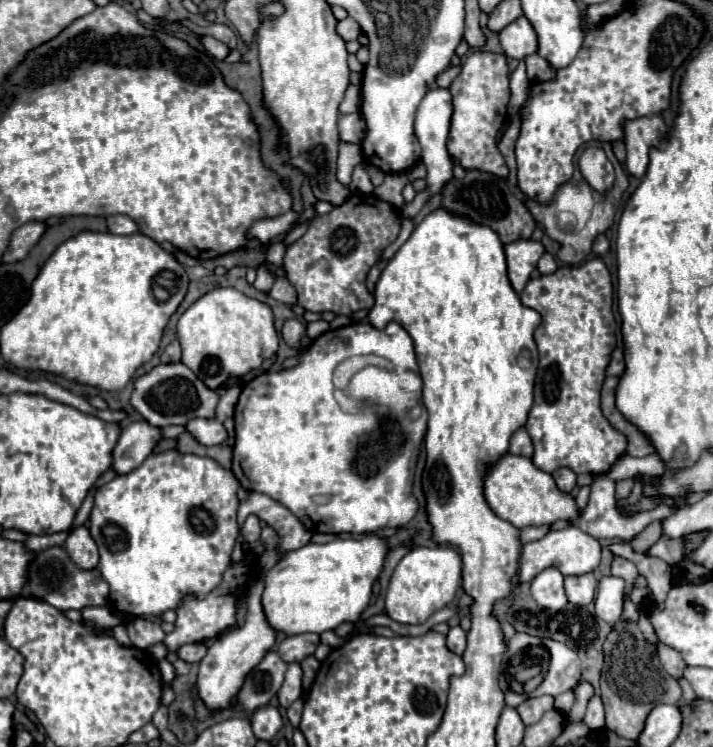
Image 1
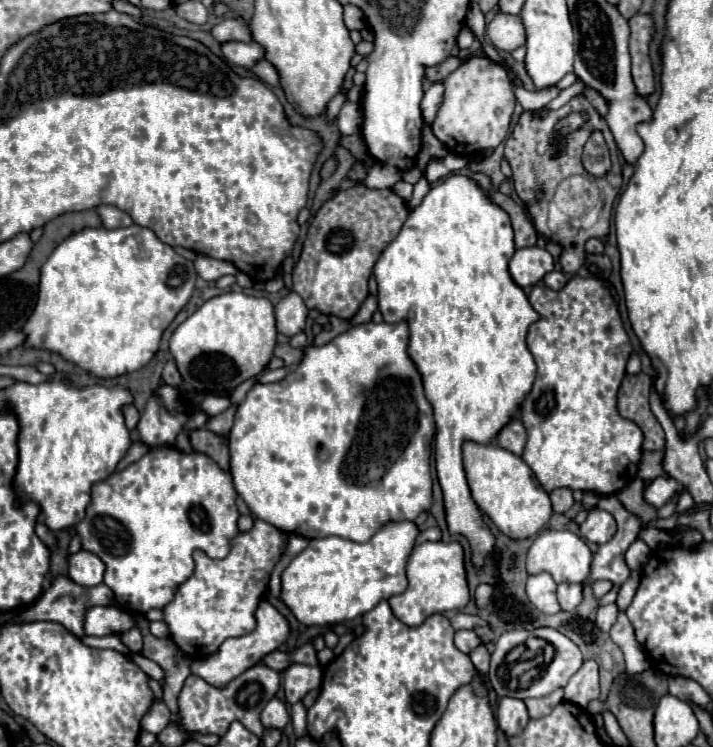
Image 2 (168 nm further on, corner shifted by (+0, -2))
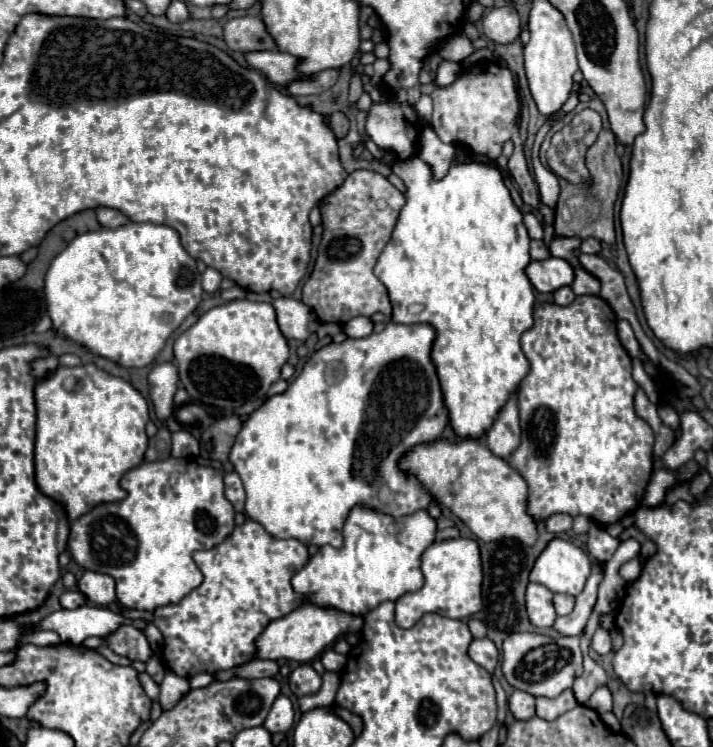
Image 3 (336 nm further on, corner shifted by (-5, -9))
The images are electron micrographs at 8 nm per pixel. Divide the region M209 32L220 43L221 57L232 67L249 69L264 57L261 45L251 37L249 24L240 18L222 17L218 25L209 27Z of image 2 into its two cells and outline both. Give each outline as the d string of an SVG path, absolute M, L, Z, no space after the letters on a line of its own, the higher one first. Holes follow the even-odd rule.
M222 17L218 25L209 27L209 32L220 44L226 43L228 41L253 41L249 24L240 18L232 19Z
M228 41L220 44L221 57L225 58L232 67L252 67L256 61L263 59L264 50L255 41Z

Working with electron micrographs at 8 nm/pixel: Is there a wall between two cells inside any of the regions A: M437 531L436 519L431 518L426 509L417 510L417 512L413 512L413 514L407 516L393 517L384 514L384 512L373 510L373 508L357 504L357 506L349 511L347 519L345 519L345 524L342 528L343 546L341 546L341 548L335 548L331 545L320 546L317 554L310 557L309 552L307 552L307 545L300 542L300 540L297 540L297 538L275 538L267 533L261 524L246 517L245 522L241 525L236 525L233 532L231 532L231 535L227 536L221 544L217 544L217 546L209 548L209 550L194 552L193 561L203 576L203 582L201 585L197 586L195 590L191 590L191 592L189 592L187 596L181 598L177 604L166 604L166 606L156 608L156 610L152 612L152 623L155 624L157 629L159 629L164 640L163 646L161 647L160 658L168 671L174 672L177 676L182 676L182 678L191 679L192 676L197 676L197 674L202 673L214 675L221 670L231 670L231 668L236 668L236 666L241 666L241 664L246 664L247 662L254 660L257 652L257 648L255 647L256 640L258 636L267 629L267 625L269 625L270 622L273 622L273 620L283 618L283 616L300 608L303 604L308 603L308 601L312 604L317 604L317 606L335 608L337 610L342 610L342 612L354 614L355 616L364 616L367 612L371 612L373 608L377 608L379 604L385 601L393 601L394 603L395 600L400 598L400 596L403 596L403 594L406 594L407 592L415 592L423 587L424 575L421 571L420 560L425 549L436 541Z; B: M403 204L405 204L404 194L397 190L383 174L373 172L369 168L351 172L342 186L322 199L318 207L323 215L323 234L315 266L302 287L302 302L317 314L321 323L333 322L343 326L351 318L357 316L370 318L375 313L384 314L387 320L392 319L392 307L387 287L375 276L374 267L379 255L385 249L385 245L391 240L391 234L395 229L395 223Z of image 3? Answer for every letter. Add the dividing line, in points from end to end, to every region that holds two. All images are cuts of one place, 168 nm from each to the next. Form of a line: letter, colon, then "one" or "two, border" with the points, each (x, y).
A: two, border (310, 557), (290, 579), (292, 587), (297, 592), (302, 593), (308, 600)
B: one

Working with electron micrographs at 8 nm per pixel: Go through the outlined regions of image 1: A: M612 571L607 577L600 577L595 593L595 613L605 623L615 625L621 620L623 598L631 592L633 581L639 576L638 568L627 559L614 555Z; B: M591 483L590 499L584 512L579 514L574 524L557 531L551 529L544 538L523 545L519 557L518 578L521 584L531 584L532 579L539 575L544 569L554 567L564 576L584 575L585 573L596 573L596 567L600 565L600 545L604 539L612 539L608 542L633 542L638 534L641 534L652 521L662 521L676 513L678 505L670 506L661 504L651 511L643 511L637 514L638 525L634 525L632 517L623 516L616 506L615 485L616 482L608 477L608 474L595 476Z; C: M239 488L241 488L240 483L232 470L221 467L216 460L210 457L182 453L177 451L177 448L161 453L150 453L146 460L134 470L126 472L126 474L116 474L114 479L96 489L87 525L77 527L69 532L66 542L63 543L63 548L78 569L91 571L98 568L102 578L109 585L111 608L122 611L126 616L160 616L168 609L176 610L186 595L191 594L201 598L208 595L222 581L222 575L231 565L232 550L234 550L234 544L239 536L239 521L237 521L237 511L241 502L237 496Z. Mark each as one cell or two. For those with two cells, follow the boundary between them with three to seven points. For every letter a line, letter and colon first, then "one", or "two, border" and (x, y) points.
A: two, border (608, 574), (618, 576), (626, 583), (624, 588), (626, 593)
B: two, border (574, 524), (588, 534), (602, 541)
C: two, border (87, 525), (89, 535), (97, 547), (99, 556), (97, 567)

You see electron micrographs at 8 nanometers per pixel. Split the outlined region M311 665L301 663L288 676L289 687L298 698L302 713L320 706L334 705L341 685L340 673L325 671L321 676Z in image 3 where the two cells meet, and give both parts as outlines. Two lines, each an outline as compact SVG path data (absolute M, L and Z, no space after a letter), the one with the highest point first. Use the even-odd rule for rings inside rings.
M301 663L288 676L289 687L296 698L312 695L321 689L322 676L311 666L311 663Z
M325 671L322 675L321 689L315 694L299 697L300 711L304 713L320 706L334 705L336 693L340 685L340 673Z

